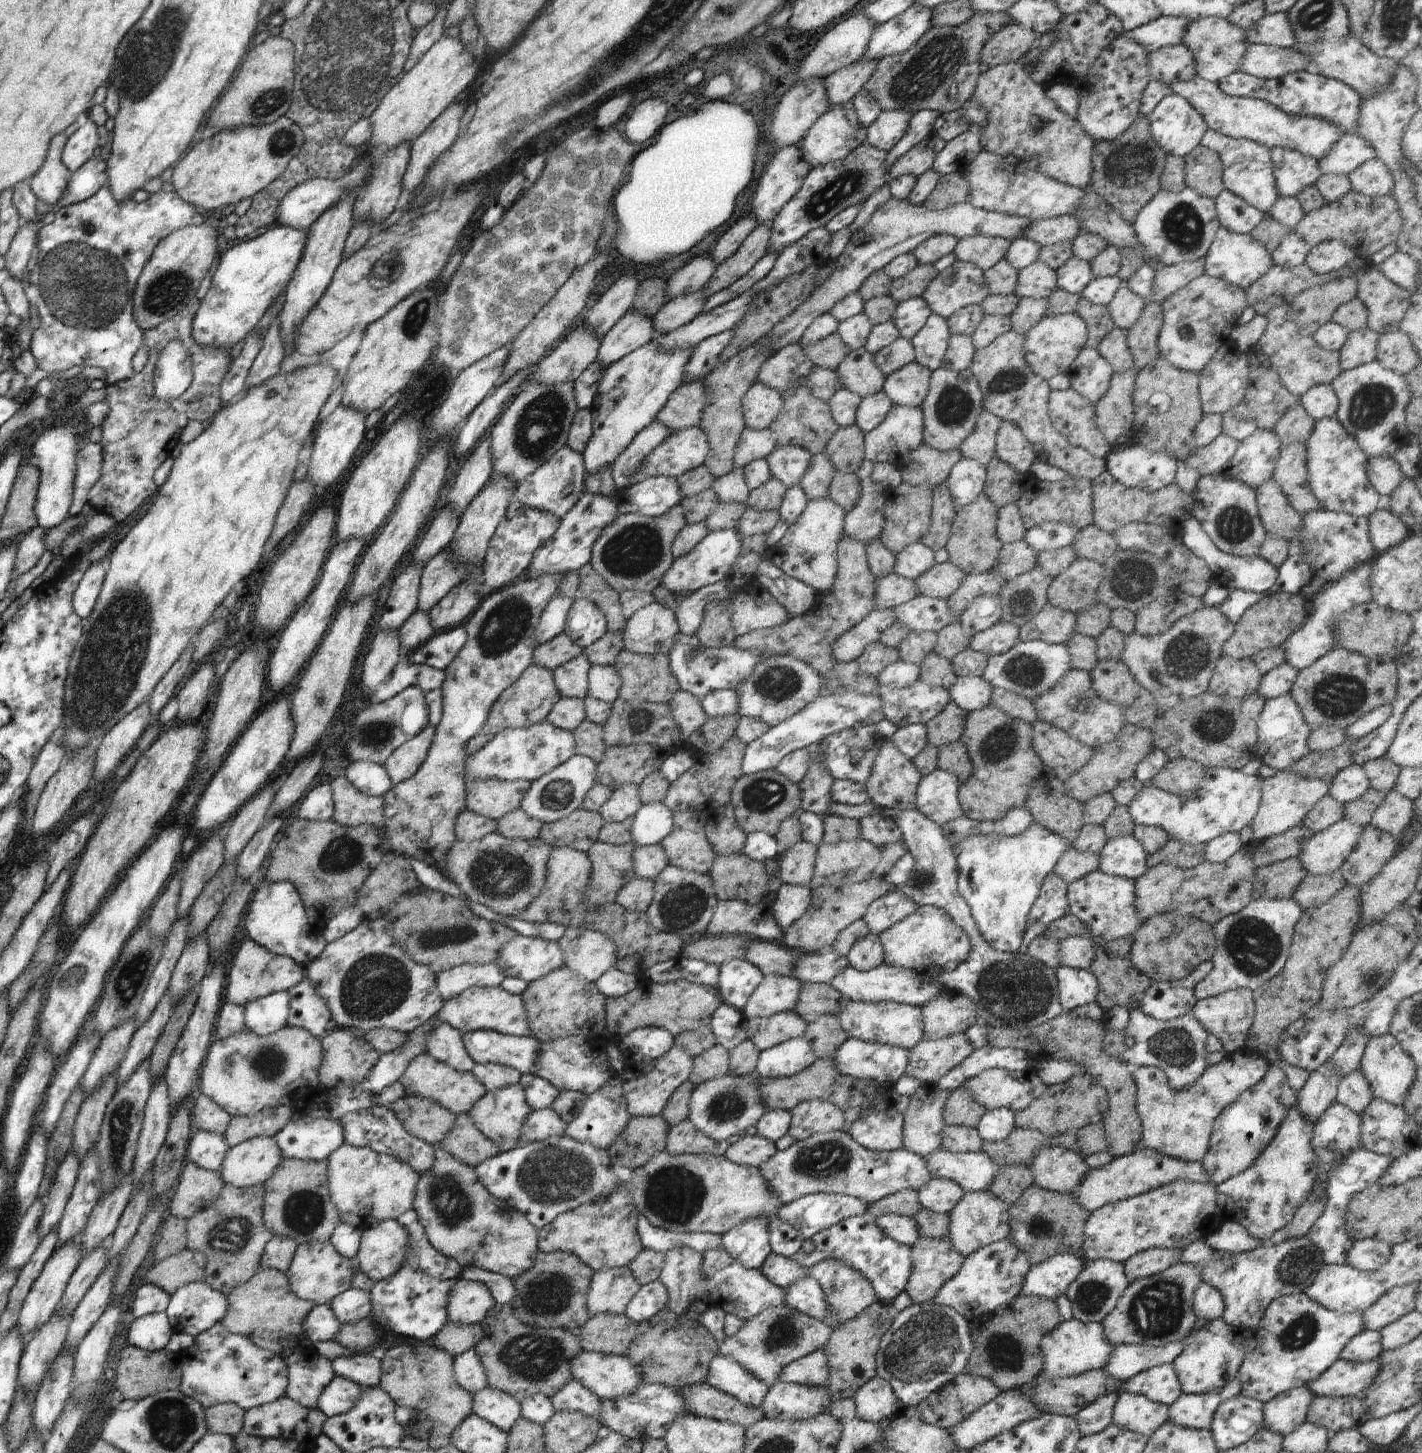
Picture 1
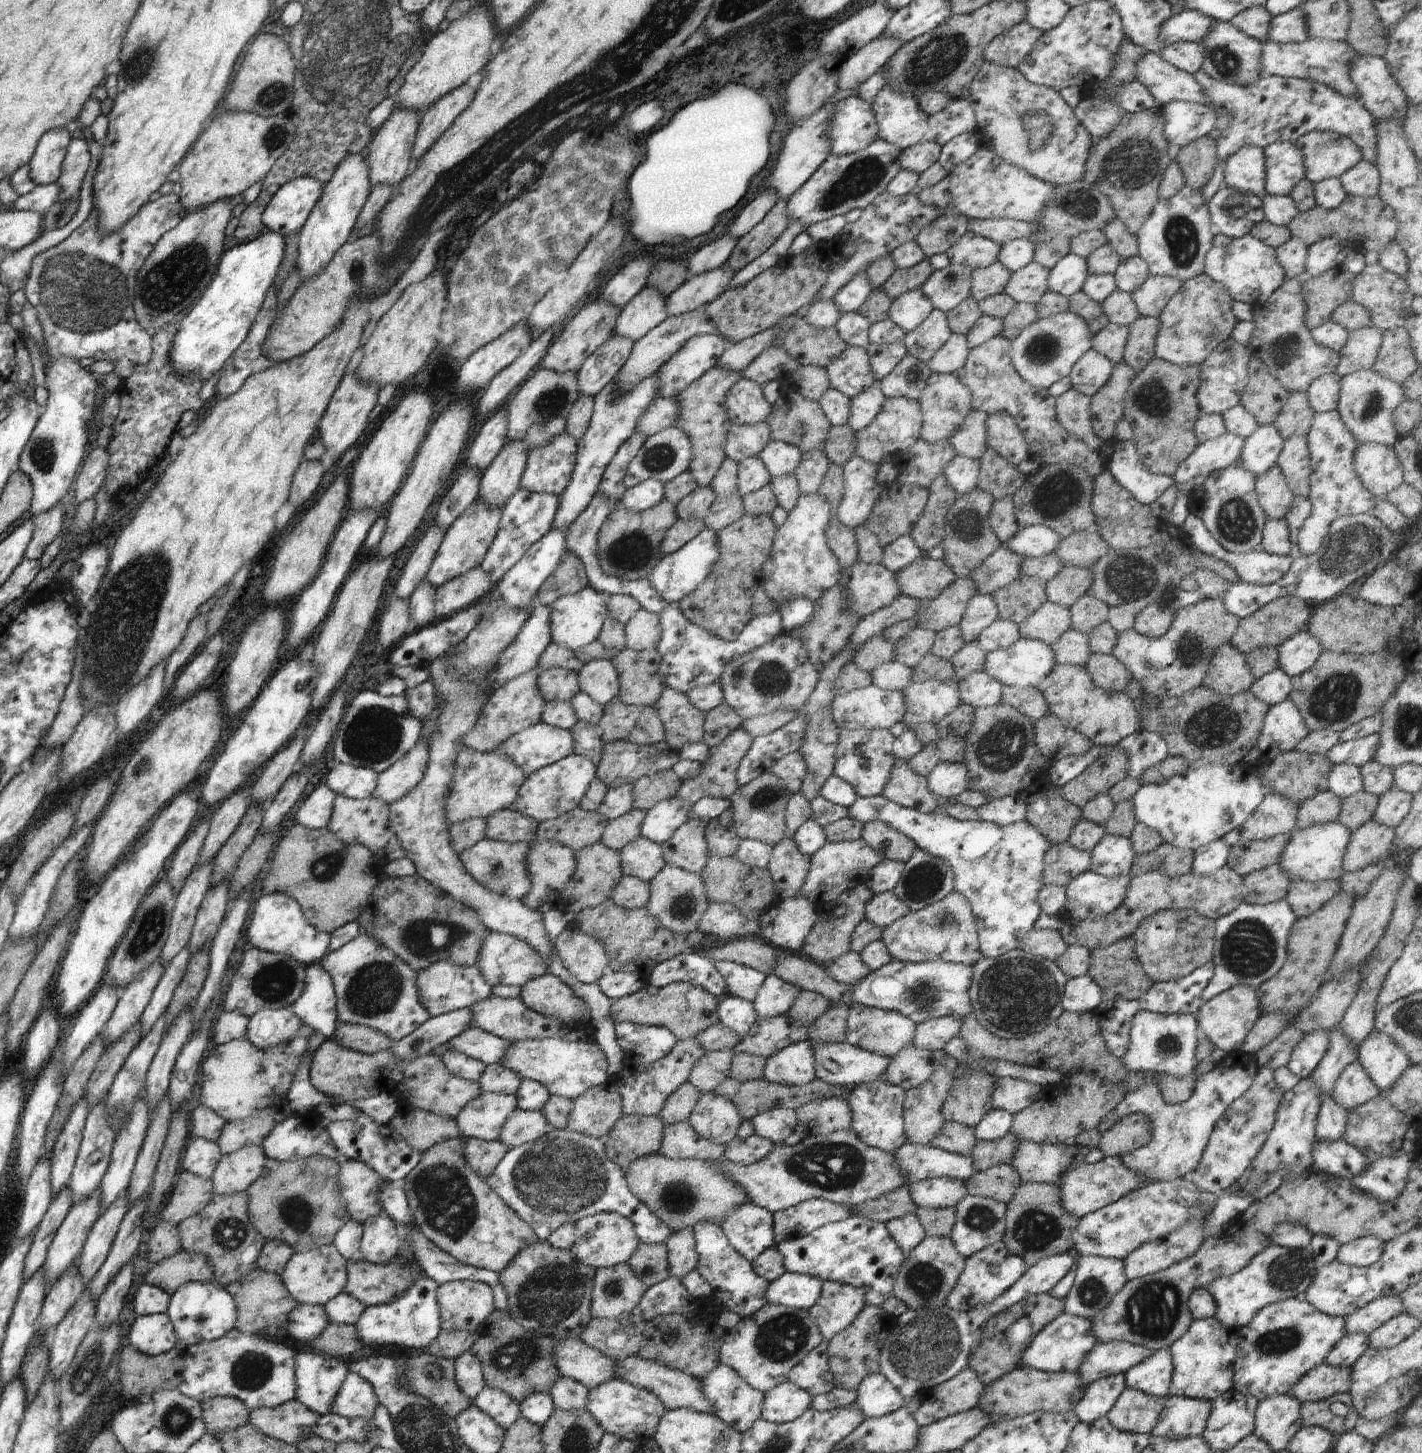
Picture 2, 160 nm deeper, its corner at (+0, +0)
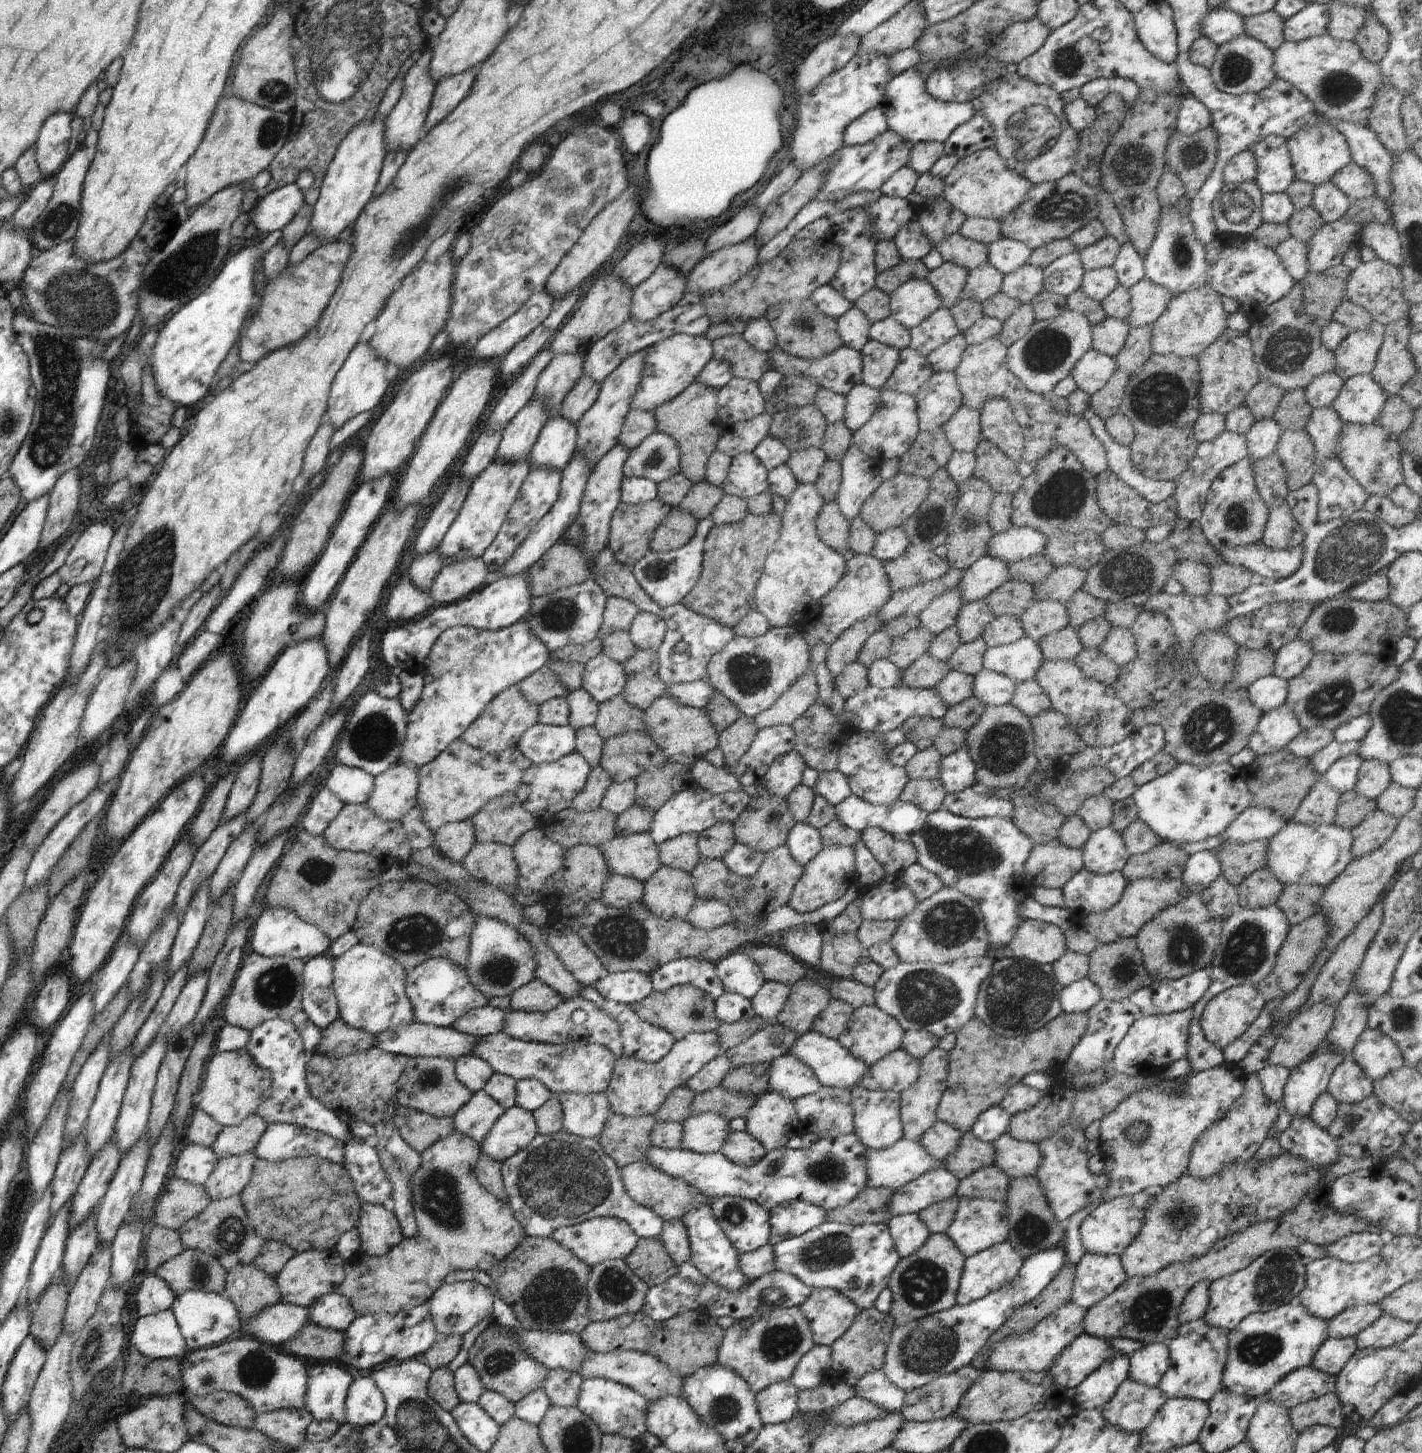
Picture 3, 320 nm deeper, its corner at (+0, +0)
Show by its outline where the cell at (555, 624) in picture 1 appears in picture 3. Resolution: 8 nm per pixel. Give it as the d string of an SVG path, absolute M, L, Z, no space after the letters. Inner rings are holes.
M525 620L497 631L457 626L442 632L419 670L424 686L418 702L407 714L407 733L401 746L401 757L396 764L409 764L419 769L434 760L451 745L452 741L461 738L497 694L512 685L517 685L523 678L529 677L546 665L551 658L550 653L546 645L531 632Z

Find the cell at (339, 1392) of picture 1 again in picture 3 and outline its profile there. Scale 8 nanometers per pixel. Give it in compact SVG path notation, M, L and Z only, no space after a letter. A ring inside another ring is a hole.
M370 1375L351 1382L345 1398L347 1422L365 1427L378 1423L385 1415L386 1403L383 1394Z

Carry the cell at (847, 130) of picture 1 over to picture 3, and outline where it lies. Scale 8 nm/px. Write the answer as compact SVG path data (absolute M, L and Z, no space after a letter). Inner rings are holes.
M878 105L867 110L862 116L853 120L847 127L843 136L844 146L860 146L873 141L880 133L889 130L882 107Z

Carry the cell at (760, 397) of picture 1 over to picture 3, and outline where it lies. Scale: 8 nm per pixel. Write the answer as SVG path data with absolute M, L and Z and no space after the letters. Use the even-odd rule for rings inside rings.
M733 376L717 393L717 413L725 427L766 412L764 394L756 381Z

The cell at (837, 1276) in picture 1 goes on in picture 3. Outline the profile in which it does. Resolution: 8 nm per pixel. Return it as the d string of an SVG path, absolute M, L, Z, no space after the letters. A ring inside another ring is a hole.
M811 1287L811 1293L809 1297L800 1305L798 1308L802 1311L802 1314L808 1320L812 1334L813 1334L813 1342L816 1345L824 1345L827 1347L831 1347L840 1336L842 1336L852 1323L854 1322L854 1317L860 1311L859 1308L846 1296L837 1290L828 1288L828 1287Z

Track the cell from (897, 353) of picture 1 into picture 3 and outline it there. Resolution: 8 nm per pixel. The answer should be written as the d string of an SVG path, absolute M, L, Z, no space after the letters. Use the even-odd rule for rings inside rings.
M869 340L860 351L863 360L862 380L872 388L882 389L898 362L897 348Z

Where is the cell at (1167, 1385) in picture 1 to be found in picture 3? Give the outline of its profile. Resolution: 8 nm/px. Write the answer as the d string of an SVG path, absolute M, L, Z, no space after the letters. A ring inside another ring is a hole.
M1167 1343L1144 1345L1129 1358L1129 1377L1136 1382L1157 1387L1170 1366Z

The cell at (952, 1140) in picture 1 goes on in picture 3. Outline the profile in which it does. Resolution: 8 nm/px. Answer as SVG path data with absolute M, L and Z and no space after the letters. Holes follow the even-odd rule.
M936 1121L919 1138L918 1142L926 1149L926 1152L937 1161L952 1154L957 1149L958 1143L964 1136L962 1131L944 1121Z

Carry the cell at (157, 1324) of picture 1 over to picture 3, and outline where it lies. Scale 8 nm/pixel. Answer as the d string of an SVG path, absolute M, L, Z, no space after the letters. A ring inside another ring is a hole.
M172 1309L140 1317L129 1340L149 1359L182 1359L189 1351Z

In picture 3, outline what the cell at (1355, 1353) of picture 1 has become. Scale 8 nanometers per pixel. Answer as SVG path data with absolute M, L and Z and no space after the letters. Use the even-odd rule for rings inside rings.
M1354 1337L1326 1339L1316 1349L1311 1366L1327 1375L1335 1376L1356 1352Z

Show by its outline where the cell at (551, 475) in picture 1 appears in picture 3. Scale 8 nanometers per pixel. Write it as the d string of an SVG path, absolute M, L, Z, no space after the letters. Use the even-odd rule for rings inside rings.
M562 415L548 419L529 454L531 468L552 467L561 471L574 456L577 440L576 424Z

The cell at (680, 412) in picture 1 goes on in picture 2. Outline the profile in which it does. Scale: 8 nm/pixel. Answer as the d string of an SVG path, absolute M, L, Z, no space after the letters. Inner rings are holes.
M656 397L647 408L636 421L634 432L644 434L646 438L666 427L672 427L673 422L679 417L679 403L675 397Z

